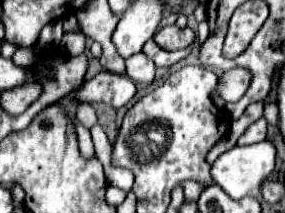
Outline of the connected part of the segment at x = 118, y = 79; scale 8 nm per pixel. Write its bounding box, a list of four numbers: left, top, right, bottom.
[76,70,135,108]

